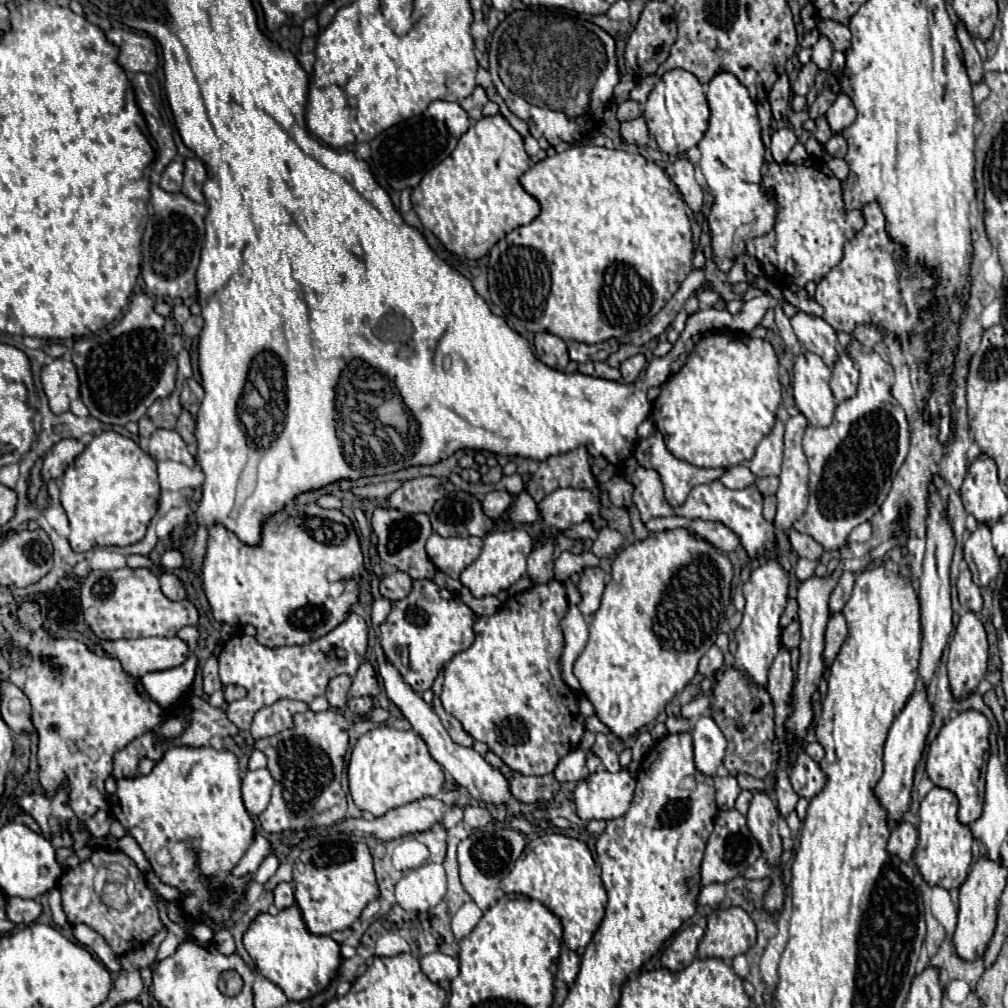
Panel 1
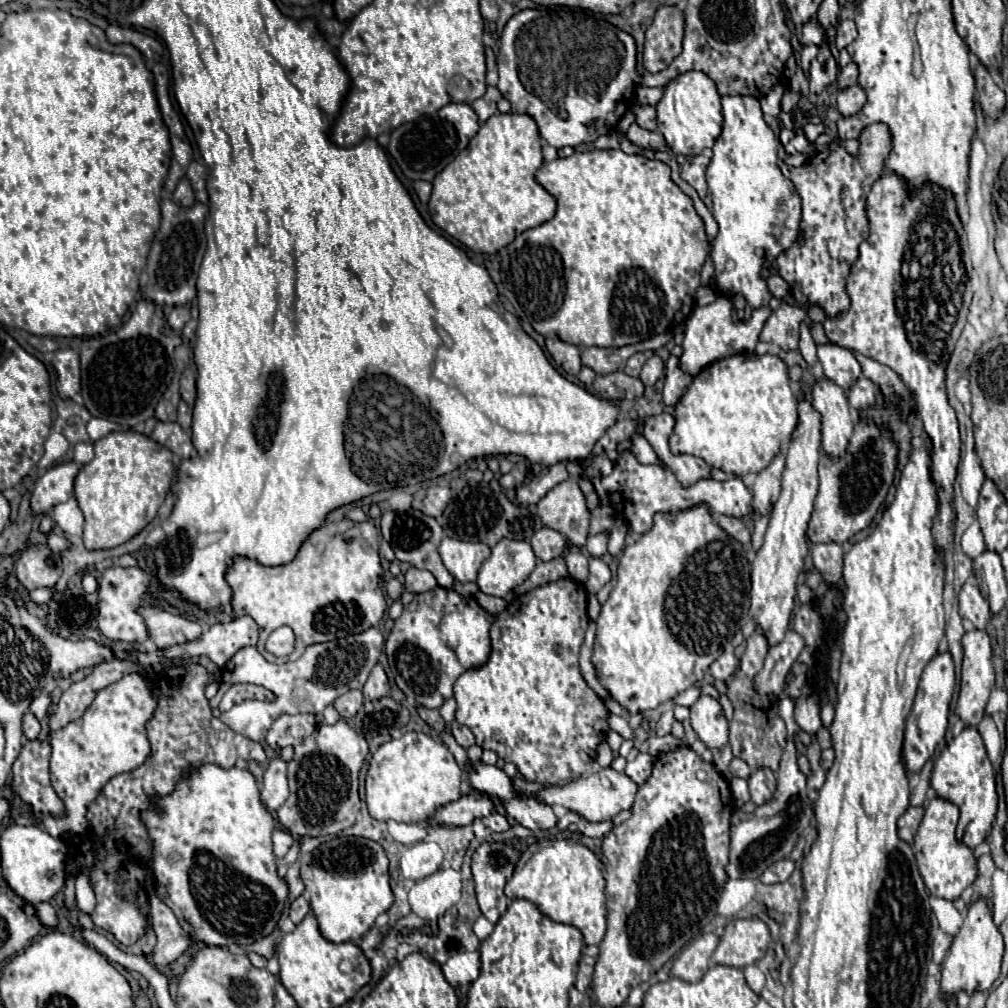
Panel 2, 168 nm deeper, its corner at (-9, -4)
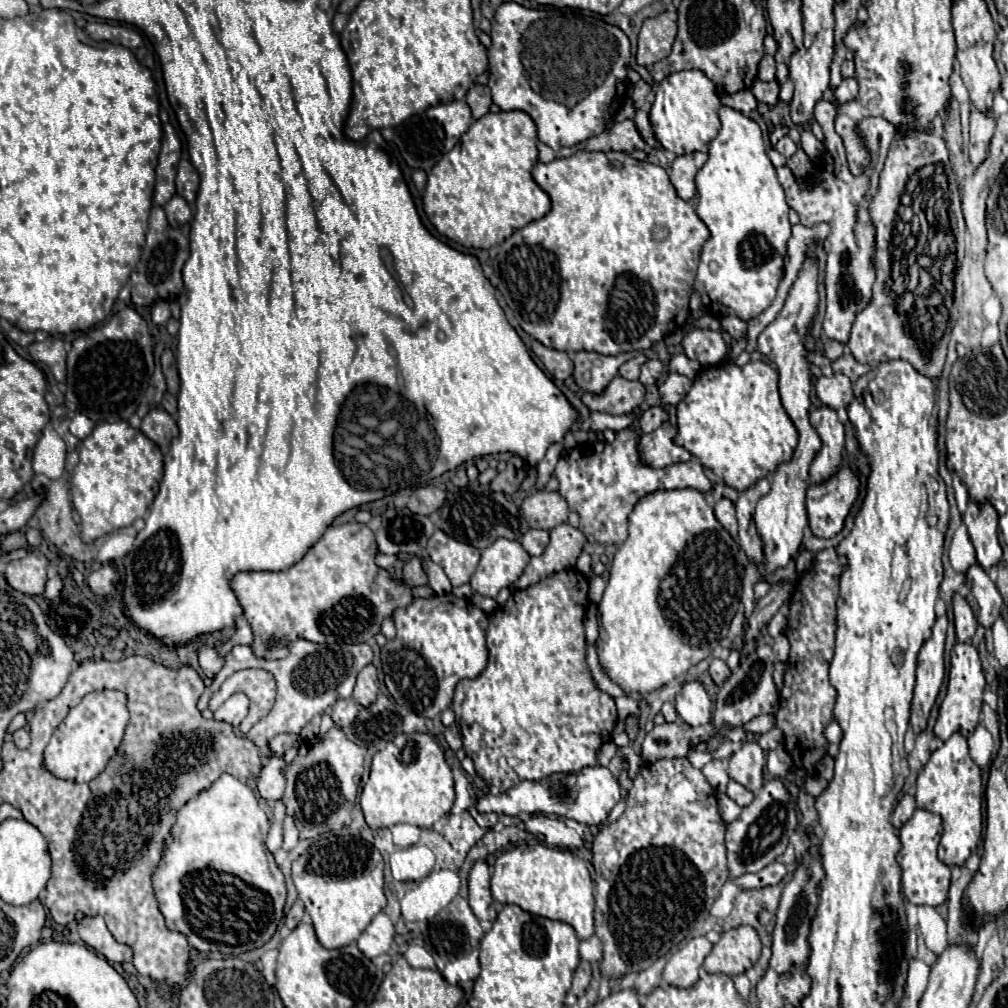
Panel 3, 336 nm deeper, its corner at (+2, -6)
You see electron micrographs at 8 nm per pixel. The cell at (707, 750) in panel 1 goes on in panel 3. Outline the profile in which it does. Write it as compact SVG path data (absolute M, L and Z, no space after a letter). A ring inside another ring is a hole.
M698 680L684 682L682 690L674 698L674 704L676 704L680 718L692 726L700 726L700 724L708 722L708 718L710 718L712 702L708 698L704 684Z

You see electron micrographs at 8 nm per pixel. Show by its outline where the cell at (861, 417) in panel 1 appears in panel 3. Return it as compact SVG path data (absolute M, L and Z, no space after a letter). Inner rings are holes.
M850 466L842 468L822 484L812 484L806 494L808 524L812 534L818 538L836 536L842 530L844 518L848 516L856 496L858 476Z

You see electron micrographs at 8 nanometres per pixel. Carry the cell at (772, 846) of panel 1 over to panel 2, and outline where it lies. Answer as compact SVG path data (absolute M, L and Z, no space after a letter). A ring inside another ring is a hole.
M769 768L755 770L753 776L749 778L749 792L751 792L751 802L757 806L763 806L771 798L775 798L777 790L777 778Z

